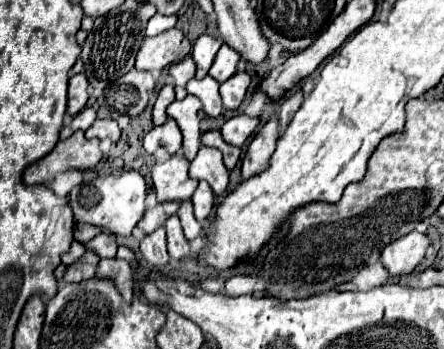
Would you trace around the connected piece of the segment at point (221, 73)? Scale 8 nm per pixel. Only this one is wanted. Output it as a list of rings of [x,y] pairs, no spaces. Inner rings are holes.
[[[223,45],[209,69],[209,75],[219,83],[223,83],[237,71],[237,63],[239,63],[239,53],[229,45]]]

